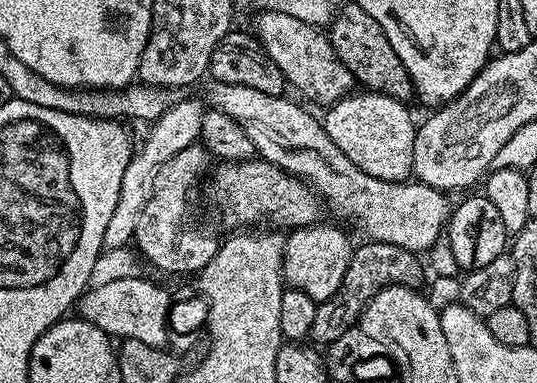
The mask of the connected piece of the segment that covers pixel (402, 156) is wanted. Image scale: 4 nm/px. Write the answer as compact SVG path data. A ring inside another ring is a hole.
M355 91L341 97L335 105L325 110L324 124L332 143L360 167L360 171L368 171L368 175L376 175L376 179L385 181L405 181L414 172L414 135L416 121L410 118L407 106L386 93L372 93L369 91Z

